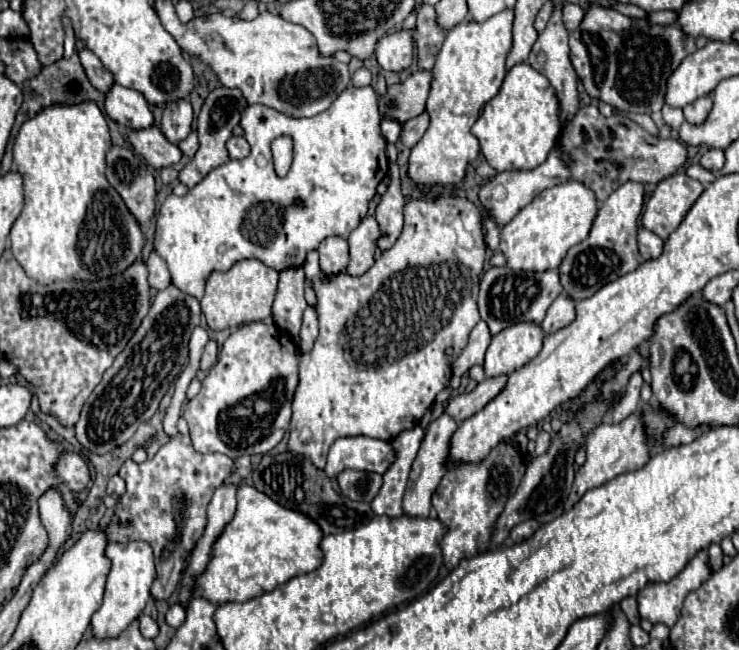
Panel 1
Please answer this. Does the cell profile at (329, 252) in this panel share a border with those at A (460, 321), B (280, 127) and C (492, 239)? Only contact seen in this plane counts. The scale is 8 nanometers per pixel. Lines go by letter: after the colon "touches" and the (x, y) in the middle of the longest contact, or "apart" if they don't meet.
A: touches (324, 270)
B: touches (330, 236)
C: apart

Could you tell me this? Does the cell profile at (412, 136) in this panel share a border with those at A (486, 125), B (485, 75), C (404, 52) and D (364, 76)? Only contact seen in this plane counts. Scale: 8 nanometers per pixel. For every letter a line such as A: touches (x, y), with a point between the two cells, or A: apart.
A: apart
B: touches (425, 131)
C: apart
D: apart

